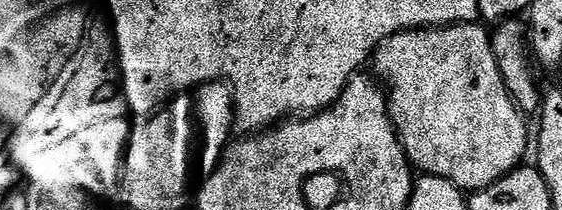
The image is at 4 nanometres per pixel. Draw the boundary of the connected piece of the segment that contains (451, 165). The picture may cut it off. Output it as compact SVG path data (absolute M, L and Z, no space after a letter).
M477 21L454 23L451 27L397 31L376 48L374 56L374 75L386 84L388 111L409 163L417 172L449 179L465 193L494 185L502 176L521 166L525 162L524 154L530 151L525 116L502 81L489 28L482 24Z

